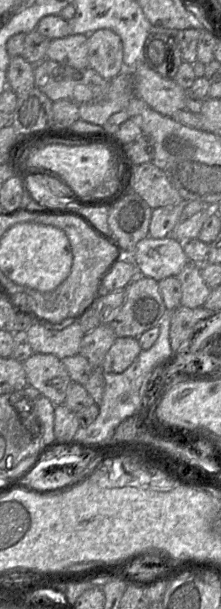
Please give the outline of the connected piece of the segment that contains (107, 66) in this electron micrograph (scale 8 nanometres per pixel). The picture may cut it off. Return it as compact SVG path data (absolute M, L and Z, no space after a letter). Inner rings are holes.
M99 29L87 36L88 68L104 79L113 79L123 70L120 37L109 29Z

